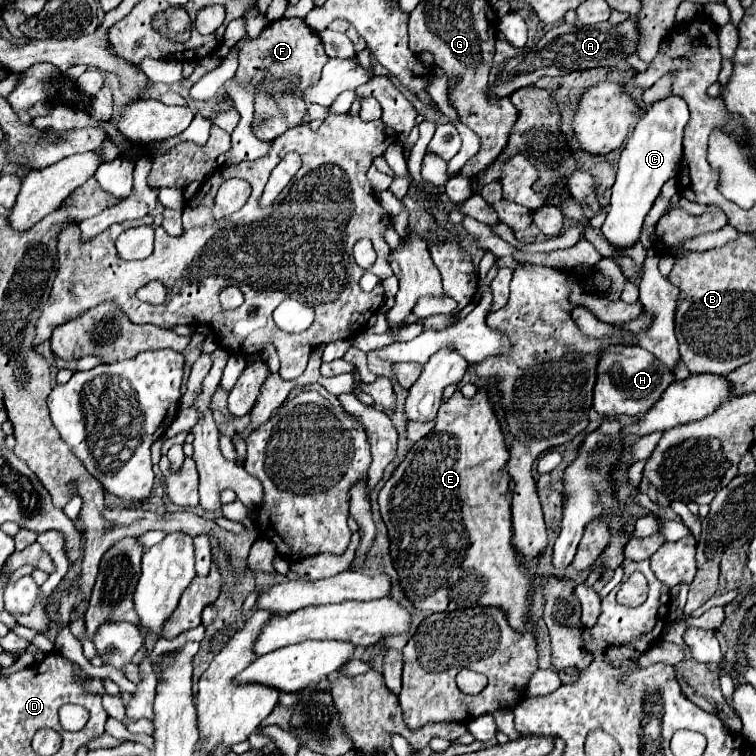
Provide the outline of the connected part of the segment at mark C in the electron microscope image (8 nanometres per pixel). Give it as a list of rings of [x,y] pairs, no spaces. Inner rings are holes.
[[[672,95],[654,101],[636,123],[628,143],[622,149],[616,183],[612,187],[612,205],[606,215],[606,221],[600,227],[604,237],[616,249],[626,249],[640,239],[644,217],[652,209],[656,197],[660,195],[662,185],[668,179],[676,177],[682,161],[682,131],[686,123],[688,105],[682,97]]]

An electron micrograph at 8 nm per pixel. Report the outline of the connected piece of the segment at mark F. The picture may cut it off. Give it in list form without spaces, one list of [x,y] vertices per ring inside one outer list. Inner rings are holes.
[[[278,19],[266,25],[258,39],[242,39],[240,47],[240,65],[236,71],[236,79],[248,81],[258,69],[270,69],[268,77],[276,77],[276,73],[300,73],[300,85],[296,87],[296,95],[304,85],[310,85],[320,77],[320,69],[328,61],[322,41],[318,35],[302,21],[302,19]]]

